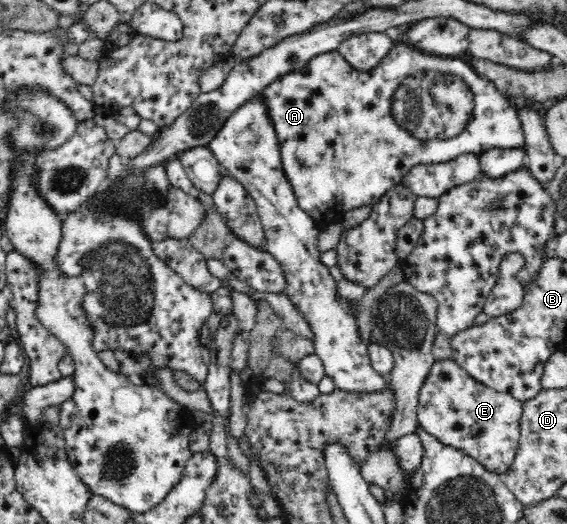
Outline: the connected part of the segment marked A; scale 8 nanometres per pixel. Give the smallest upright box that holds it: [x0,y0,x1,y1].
[261,40,525,227]

